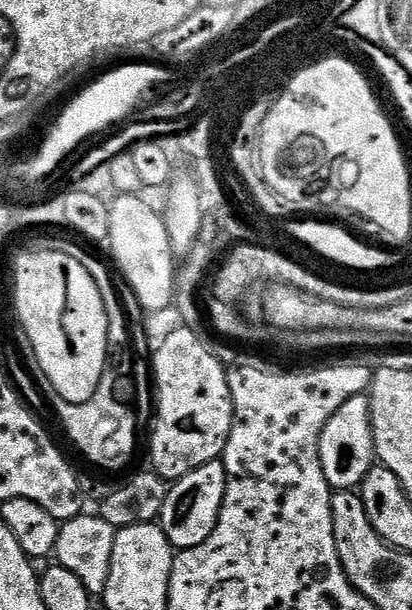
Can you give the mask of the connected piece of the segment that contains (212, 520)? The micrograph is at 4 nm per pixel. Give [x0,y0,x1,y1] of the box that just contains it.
[158,461,226,551]

